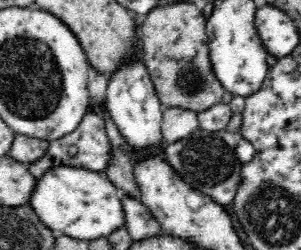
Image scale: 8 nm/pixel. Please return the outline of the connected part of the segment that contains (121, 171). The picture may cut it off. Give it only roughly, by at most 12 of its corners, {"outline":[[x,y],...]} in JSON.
{"outline":[[112,149],[104,175],[121,196],[141,199],[133,166],[123,151]]}

